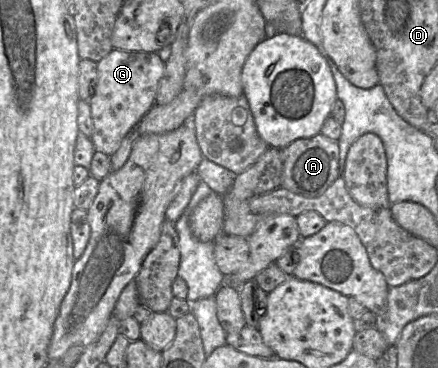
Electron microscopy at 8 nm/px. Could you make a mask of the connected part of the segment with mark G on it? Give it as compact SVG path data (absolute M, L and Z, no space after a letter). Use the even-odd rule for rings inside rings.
M113 49L97 63L98 80L94 96L89 101L93 121L90 139L96 151L112 156L119 149L127 133L137 127L156 103L158 85L164 69L165 63L157 52Z

